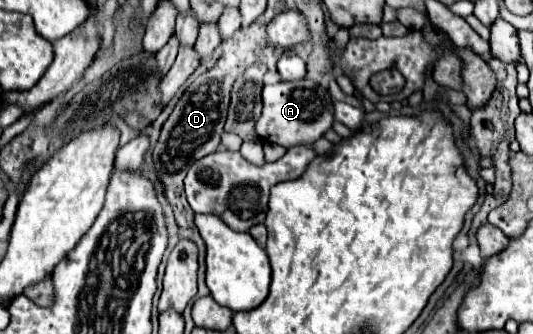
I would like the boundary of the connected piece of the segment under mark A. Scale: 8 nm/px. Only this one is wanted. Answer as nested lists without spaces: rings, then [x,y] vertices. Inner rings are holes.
[[[309,79],[289,83],[281,81],[263,87],[263,113],[255,125],[255,131],[259,139],[289,149],[299,143],[315,143],[333,127],[333,121],[333,97],[323,85]]]

